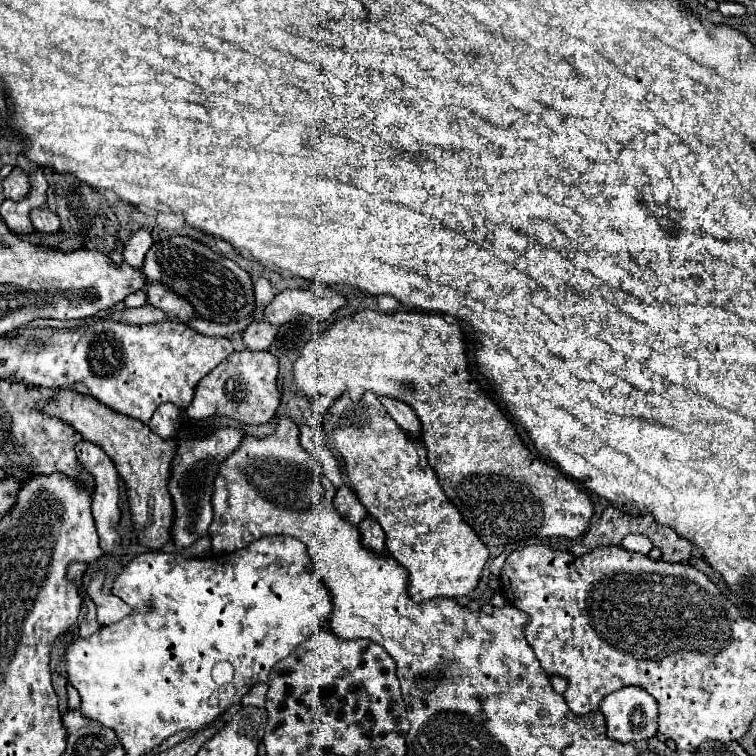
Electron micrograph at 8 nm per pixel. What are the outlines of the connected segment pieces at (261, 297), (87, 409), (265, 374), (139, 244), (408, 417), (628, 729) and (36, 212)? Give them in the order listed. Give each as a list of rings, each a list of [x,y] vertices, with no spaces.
[[[258,279],[254,283],[254,297],[256,297],[256,309],[254,309],[254,315],[252,319],[254,321],[262,321],[262,311],[264,311],[264,305],[276,295],[274,287],[270,285],[268,279]]]
[[[48,389],[48,395],[36,401],[36,409],[40,413],[52,413],[54,417],[70,423],[78,433],[82,433],[86,441],[92,441],[106,451],[126,483],[134,529],[140,543],[150,549],[160,549],[164,543],[168,543],[174,511],[170,493],[166,489],[166,479],[170,475],[170,461],[176,453],[176,441],[160,439],[142,421],[134,421],[122,413],[116,413],[108,405],[102,405],[102,401],[96,397],[78,393],[74,389]]]
[[[240,351],[232,353],[222,365],[210,371],[194,389],[194,401],[186,407],[188,417],[206,419],[214,415],[232,417],[248,425],[268,423],[282,399],[280,389],[276,387],[278,375],[278,357],[268,351]]]
[[[144,229],[136,231],[124,247],[124,261],[130,263],[130,267],[134,267],[134,269],[142,269],[144,253],[150,249],[150,245],[152,245],[150,233]]]
[[[380,397],[382,405],[386,407],[388,415],[408,433],[410,439],[418,439],[420,437],[420,421],[416,417],[416,413],[402,401],[396,401],[396,399],[388,399],[388,397]]]
[[[634,685],[606,695],[600,711],[606,717],[608,737],[616,741],[642,741],[658,733],[658,703]]]
[[[46,205],[40,207],[40,209],[32,209],[30,221],[32,221],[34,229],[38,233],[42,233],[42,235],[52,235],[52,233],[60,231],[60,219],[58,219],[58,215],[50,213],[50,209]]]

